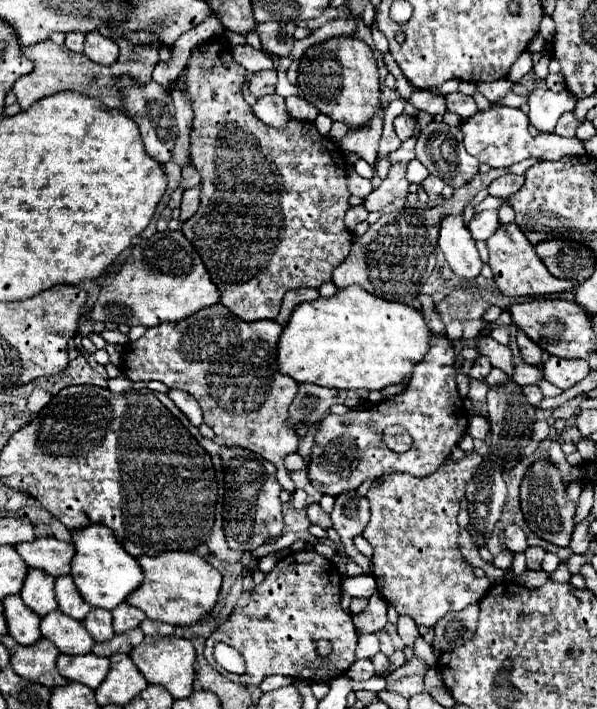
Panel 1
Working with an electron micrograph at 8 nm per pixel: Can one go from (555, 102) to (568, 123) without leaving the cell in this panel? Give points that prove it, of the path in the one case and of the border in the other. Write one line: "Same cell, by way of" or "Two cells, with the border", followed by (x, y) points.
Two cells, with the border (554, 132), (558, 120), (560, 119), (560, 116), (564, 114), (564, 112), (574, 111)

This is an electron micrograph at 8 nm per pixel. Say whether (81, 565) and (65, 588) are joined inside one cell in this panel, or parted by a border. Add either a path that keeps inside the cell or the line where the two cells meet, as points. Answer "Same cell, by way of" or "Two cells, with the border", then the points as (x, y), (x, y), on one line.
Two cells, with the border (71, 574), (82, 598), (91, 607)

